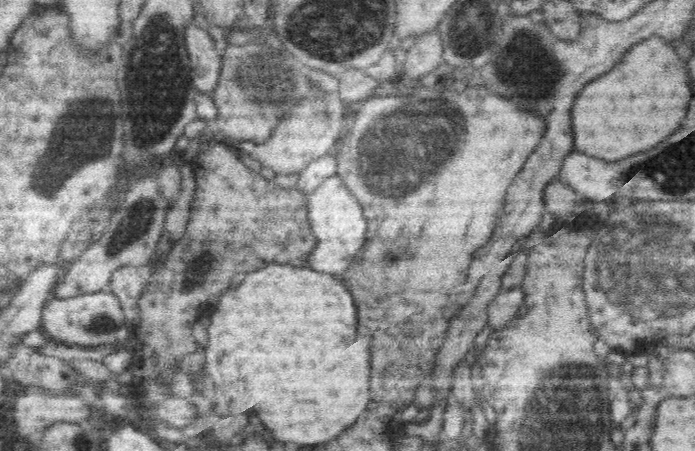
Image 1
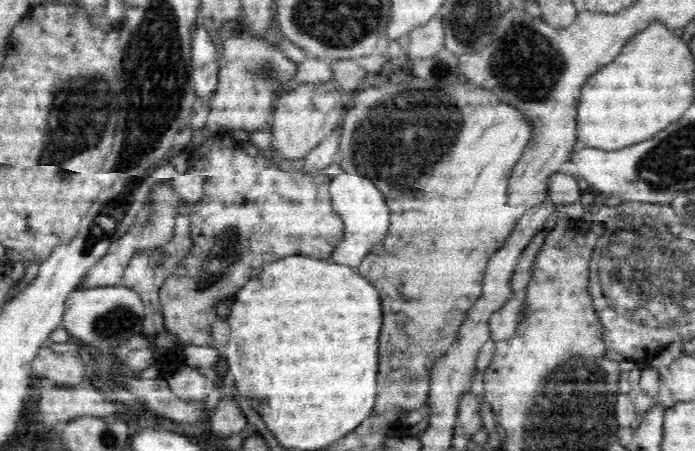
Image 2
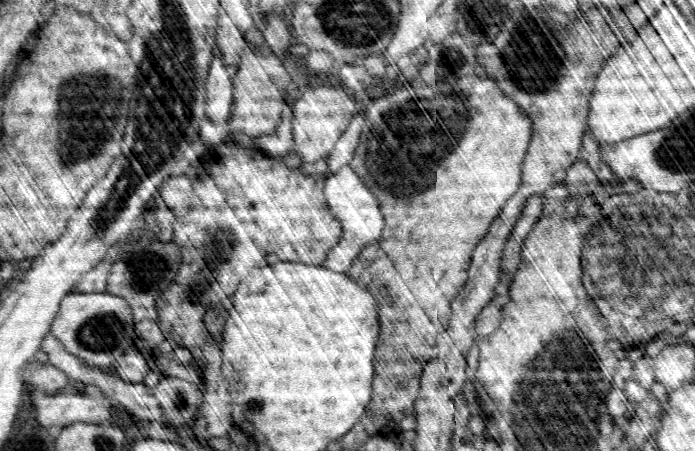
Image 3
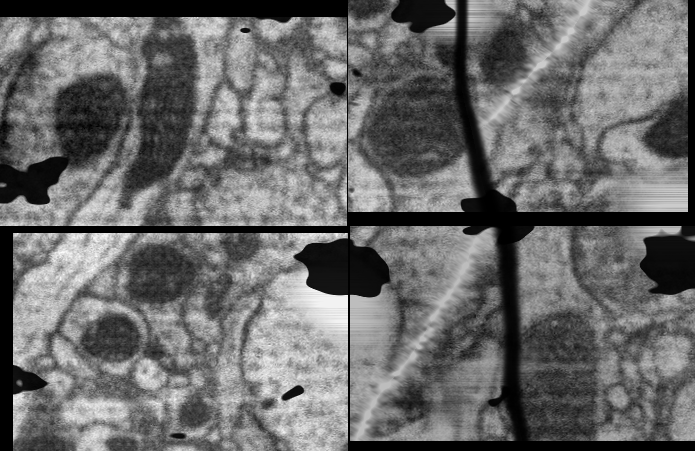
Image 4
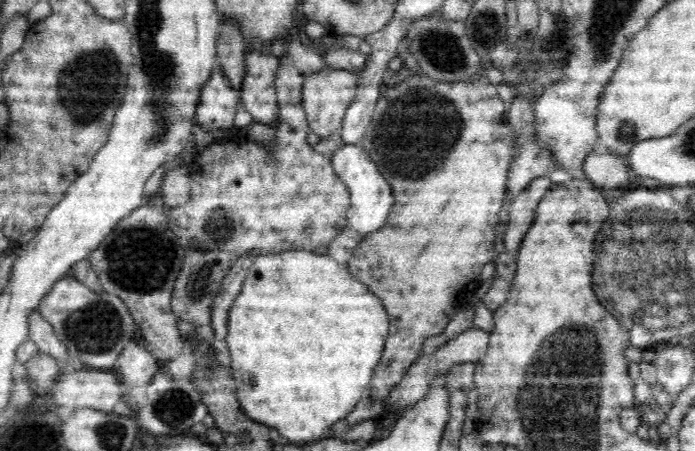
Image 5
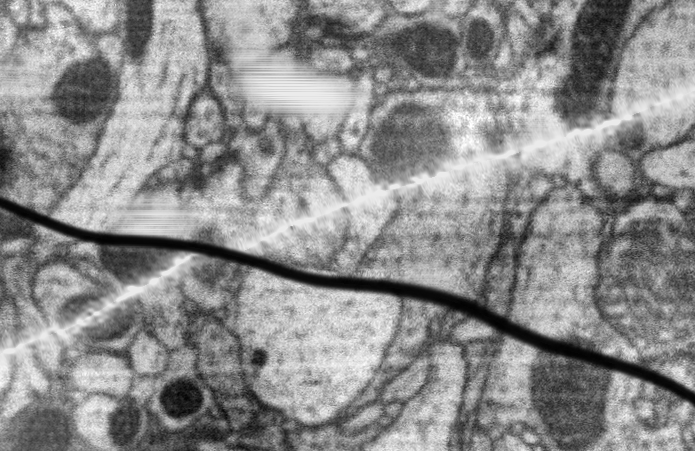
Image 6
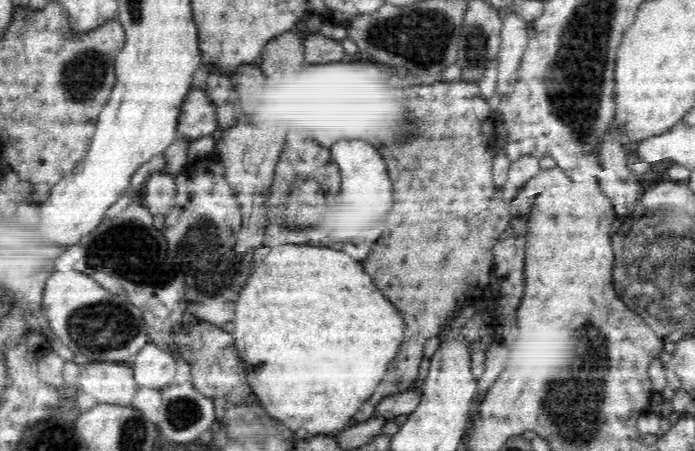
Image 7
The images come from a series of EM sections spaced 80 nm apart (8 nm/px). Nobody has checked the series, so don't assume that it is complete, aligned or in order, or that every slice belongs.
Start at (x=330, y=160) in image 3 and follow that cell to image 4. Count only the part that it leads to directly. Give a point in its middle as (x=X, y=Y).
(x=355, y=119)

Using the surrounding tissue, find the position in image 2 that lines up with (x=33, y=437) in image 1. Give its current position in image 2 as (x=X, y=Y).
(x=52, y=432)

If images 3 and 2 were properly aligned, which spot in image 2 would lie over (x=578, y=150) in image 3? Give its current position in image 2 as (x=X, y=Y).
(x=568, y=158)

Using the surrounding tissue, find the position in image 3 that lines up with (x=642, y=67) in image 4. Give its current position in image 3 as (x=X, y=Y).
(x=654, y=77)

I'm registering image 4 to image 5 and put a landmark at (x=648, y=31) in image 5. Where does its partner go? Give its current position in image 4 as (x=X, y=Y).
(x=636, y=11)

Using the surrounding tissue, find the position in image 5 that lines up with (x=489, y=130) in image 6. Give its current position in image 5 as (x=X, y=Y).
(x=497, y=116)

